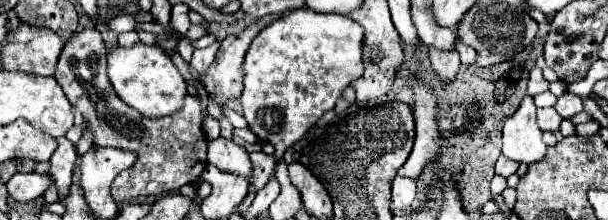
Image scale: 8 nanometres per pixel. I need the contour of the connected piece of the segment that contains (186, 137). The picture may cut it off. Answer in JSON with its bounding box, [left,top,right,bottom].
[55,28,207,202]

